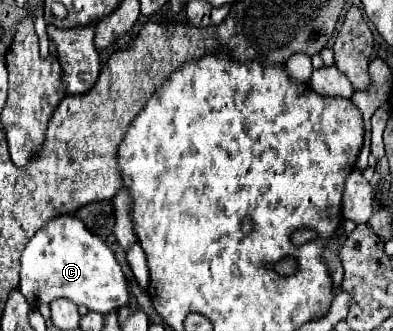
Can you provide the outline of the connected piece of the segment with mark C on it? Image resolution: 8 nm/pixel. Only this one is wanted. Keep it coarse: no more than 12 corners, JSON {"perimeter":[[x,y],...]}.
{"perimeter":[[72,215],[28,241],[18,291],[104,315],[128,303],[114,253]]}

